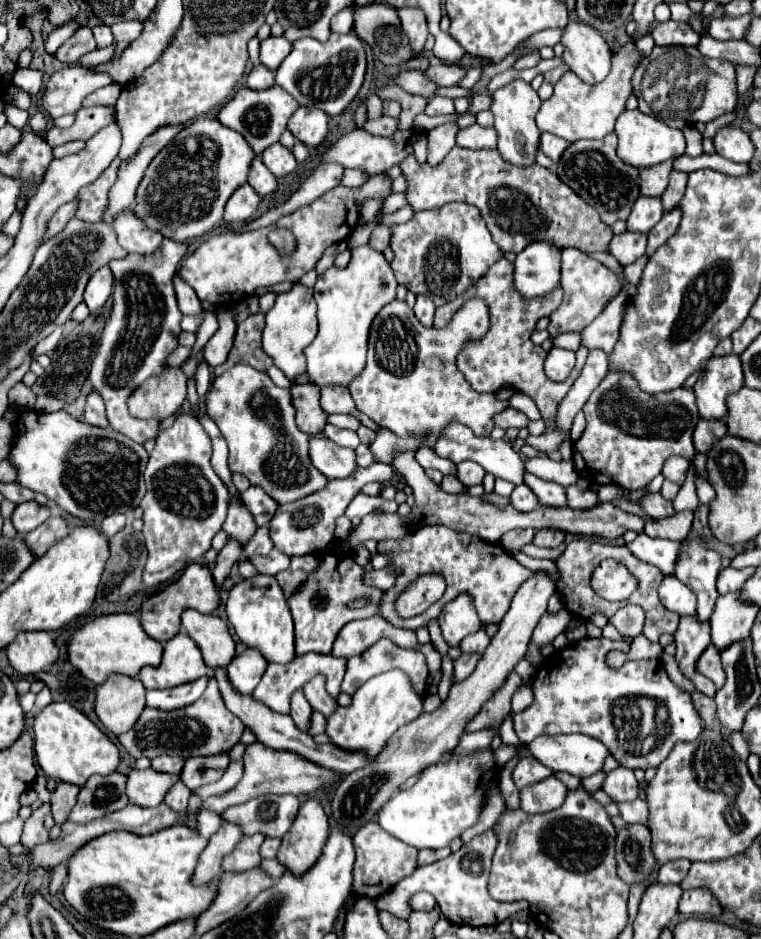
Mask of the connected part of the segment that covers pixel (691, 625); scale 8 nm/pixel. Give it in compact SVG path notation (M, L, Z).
M681 616L679 628L673 634L673 638L675 638L675 644L677 644L675 656L677 656L677 662L679 662L679 668L683 670L685 676L689 676L695 682L695 688L699 692L713 698L715 692L717 692L715 684L695 670L697 658L701 656L705 646L711 644L709 622L699 622L697 616Z

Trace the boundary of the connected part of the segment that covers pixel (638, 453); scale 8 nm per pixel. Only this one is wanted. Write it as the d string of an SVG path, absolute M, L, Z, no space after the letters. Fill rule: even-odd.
M609 368L605 380L589 396L583 412L587 428L573 444L573 462L579 474L589 482L641 490L649 480L661 474L661 466L669 456L683 456L687 460L695 456L691 436L701 416L693 388L681 386L661 396L647 396L629 372Z

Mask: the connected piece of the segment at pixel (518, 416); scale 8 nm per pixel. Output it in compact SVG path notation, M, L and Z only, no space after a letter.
M505 408L505 412L499 412L497 414L497 420L493 420L495 426L499 428L511 428L511 426L517 426L517 428L523 428L529 424L527 416L521 414L521 412L515 412L513 408Z

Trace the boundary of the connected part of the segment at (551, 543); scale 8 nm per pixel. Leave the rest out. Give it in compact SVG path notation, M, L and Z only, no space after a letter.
M543 528L543 530L537 530L537 532L535 532L533 544L535 544L535 546L541 546L541 548L555 548L555 546L559 546L563 540L565 540L565 532L555 530L555 528L547 528L547 530Z

